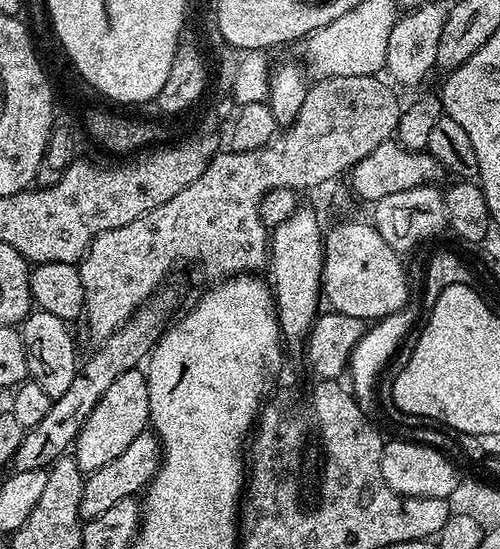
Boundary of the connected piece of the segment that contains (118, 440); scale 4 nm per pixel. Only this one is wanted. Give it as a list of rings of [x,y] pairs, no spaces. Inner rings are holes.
[[[132,368],[123,372],[102,394],[102,398],[94,406],[94,410],[86,418],[74,445],[74,459],[80,471],[87,474],[97,472],[106,462],[114,462],[122,450],[138,438],[149,427],[148,418],[148,377],[140,368]]]

